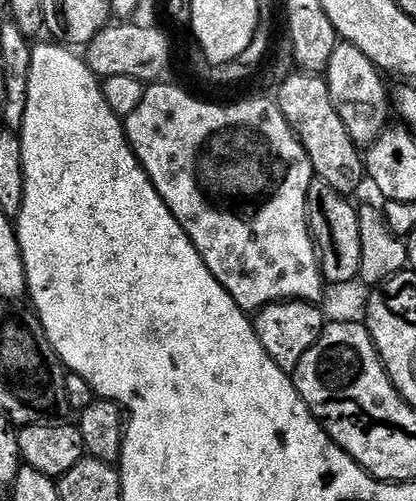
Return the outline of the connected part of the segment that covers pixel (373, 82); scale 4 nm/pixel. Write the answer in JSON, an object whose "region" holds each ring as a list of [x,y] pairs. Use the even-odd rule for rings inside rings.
{"region":[[[341,41],[334,48],[334,56],[330,56],[330,60],[326,67],[326,77],[328,79],[328,87],[332,93],[332,98],[337,104],[342,120],[350,132],[350,136],[355,140],[357,146],[361,148],[370,148],[390,126],[390,121],[388,122],[390,90],[388,94],[388,86],[384,83],[385,75],[354,43]]]}

